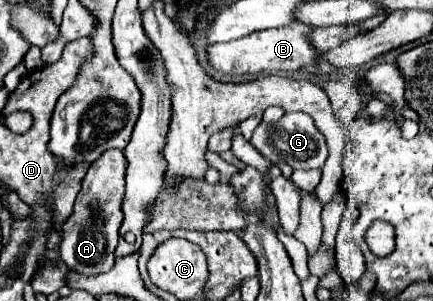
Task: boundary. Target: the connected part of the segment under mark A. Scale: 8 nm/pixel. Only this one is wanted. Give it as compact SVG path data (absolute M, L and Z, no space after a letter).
M120 148L106 150L84 176L82 190L76 198L72 216L62 226L60 258L78 274L94 276L108 272L114 266L114 248L118 242L118 228L122 224L122 200L126 190L126 156Z

